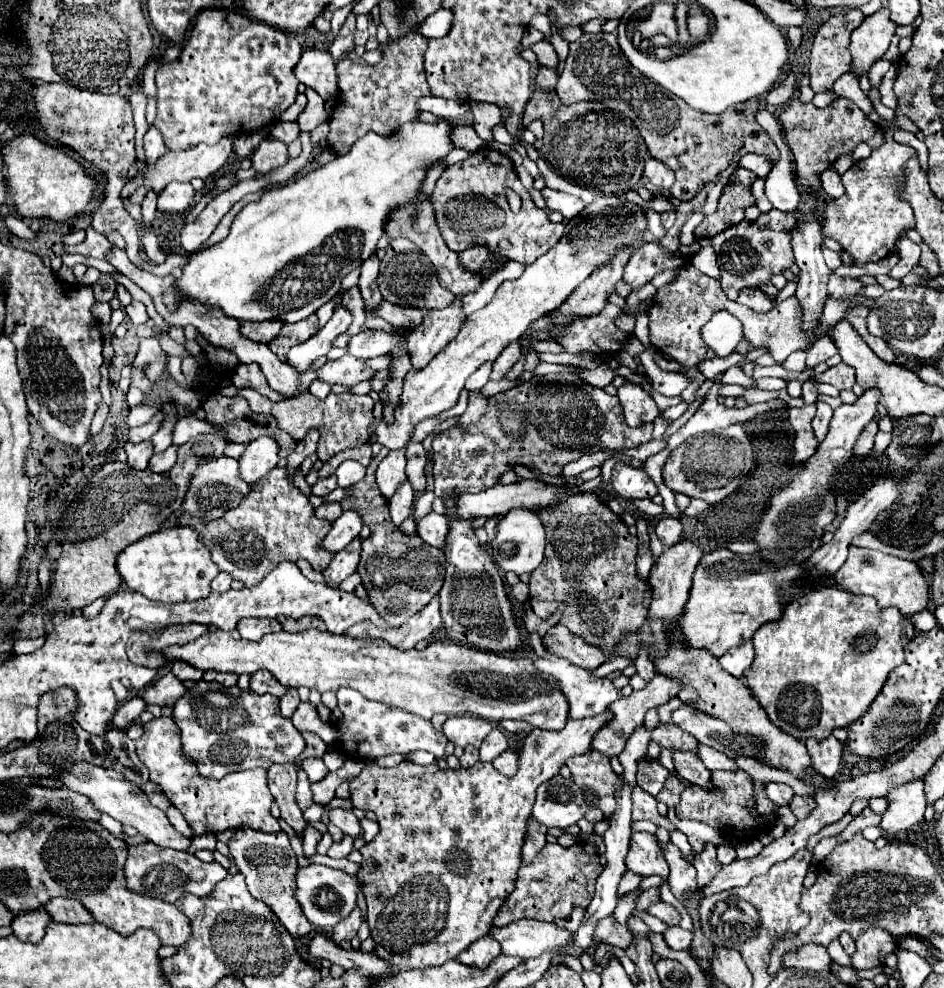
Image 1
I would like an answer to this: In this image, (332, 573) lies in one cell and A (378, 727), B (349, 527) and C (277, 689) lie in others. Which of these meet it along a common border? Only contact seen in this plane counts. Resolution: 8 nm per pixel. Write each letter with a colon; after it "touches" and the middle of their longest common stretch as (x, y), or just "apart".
A: apart
B: touches (346, 546)
C: apart

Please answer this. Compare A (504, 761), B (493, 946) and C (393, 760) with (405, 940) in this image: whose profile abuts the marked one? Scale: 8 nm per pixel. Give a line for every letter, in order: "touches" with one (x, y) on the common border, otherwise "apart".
A: touches (505, 775)
B: touches (470, 944)
C: touches (387, 767)

